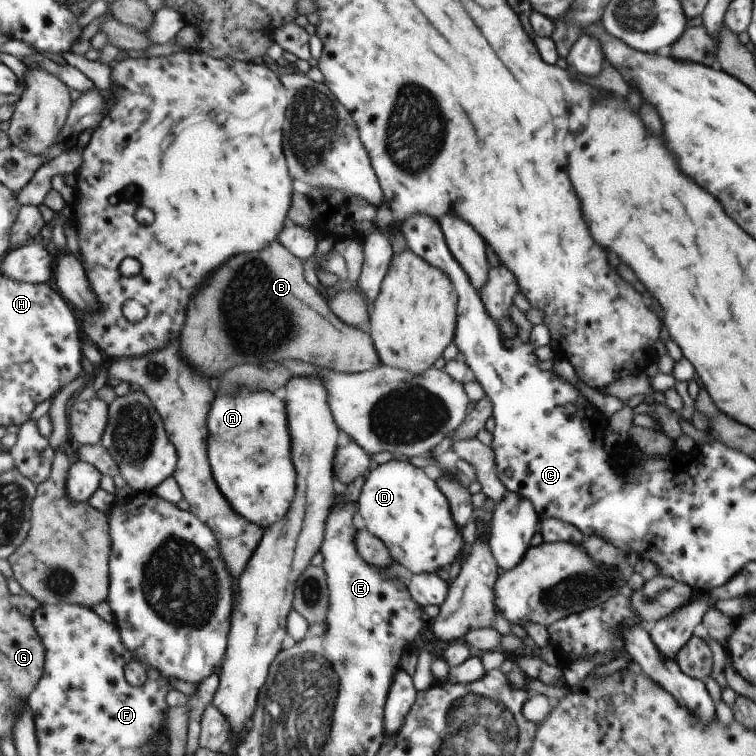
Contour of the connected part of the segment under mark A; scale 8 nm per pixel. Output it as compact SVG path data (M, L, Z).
M265 390L246 392L237 398L216 396L207 424L213 474L229 504L259 528L266 529L279 522L289 510L296 487L283 400Z

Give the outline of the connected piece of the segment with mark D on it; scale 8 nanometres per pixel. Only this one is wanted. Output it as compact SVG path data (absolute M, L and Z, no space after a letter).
M391 459L384 464L374 464L364 476L363 486L357 496L357 512L363 518L367 532L382 540L392 560L407 568L413 575L435 573L437 568L449 566L457 558L457 548L461 552L461 536L457 536L455 532L455 522L449 514L447 498L422 469L411 465L408 461Z

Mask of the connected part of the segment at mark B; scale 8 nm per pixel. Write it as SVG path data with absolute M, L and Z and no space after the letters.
M277 240L253 254L241 254L229 260L225 268L213 274L205 290L189 304L189 320L181 333L181 352L185 360L205 376L219 376L239 364L265 364L296 360L321 370L353 374L371 370L380 364L372 338L363 329L345 324L303 278L302 261Z

